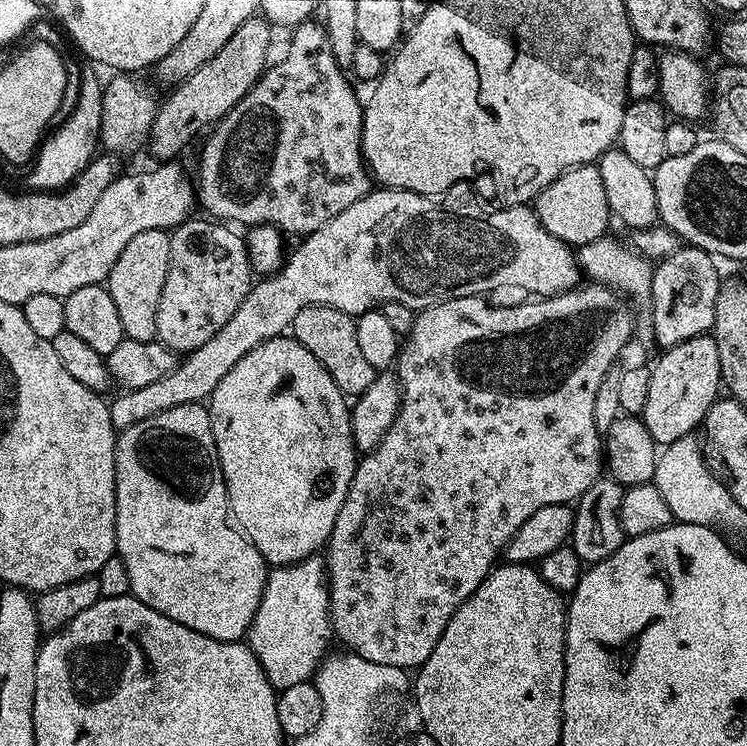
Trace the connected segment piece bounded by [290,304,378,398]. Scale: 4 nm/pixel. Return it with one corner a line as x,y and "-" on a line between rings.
306,306
298,310
298,318
294,318
290,335
293,340
297,340
334,378
338,390
343,392
345,397
357,398
370,389
370,384
374,382
378,375
378,369
370,366
362,354
361,348
358,347
358,330
356,321
353,317
347,316
342,310
334,310
330,306

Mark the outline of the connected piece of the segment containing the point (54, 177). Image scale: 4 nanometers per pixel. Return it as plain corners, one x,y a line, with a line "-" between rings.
86,62
81,67
81,88
76,108
69,118
41,143
33,163
35,166
28,174
27,187
31,191
53,191
72,183
73,178
88,165
97,153
100,144
104,84
96,74
98,70
95,65

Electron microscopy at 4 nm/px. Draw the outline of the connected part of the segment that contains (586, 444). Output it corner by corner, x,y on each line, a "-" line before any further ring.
595,282
581,283
569,292
560,292
556,296
532,298
529,299
529,304
487,304
486,301
487,299
484,296
463,296
453,300
444,300
432,308
426,308
415,313
412,329
403,337
400,345
400,355
396,357
394,365
394,373
400,381
400,409
393,420
393,424
386,430
385,436
381,438
376,448
359,457
350,482
350,490
346,494
346,502
342,502
342,510
338,510
338,518
334,522
332,536
328,539
326,545
326,553
328,552
328,556
326,555
328,608
332,611
332,630
335,639
337,641
341,640
342,643
346,644
344,646
350,645
348,643
352,640
352,631
356,628
357,616
360,619
360,647
358,647
358,653
367,661
376,662
381,666
392,666
405,670
419,669
420,665
426,662
426,658
430,658
434,646
438,646
438,638
442,634
442,630
446,630
446,622
450,622
450,618
454,618
458,606
462,606
462,602
466,602
466,598
470,598
470,594
474,594
474,590
478,590
478,586
487,578
489,572
497,567
498,561
501,559
499,556
502,556
509,542
518,534
522,522
526,522
526,518
530,518
530,514
534,514
534,510
542,510
542,506
571,505
573,502
579,501
580,497
586,494
586,490
590,490
590,486
594,486
596,481
601,479
602,469
606,464
605,453
602,451
602,434
594,426
594,398
598,394
598,386
602,386
602,378
606,378
608,371
617,363
616,359
623,354
628,339
634,336
637,331
638,320
632,317
631,306
633,307
633,305
619,291

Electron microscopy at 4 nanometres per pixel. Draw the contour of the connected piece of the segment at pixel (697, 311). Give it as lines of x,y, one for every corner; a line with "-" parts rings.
691,246
681,247
673,256
666,256
659,261
652,270
652,340
660,343
661,349
678,346
678,342
686,342
686,338
698,338
712,332
716,317
716,303
718,290
722,283
722,275
716,269
717,261
711,252
704,252
700,248

